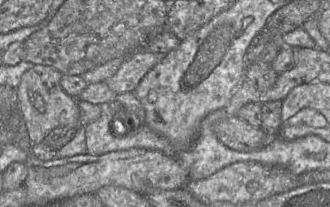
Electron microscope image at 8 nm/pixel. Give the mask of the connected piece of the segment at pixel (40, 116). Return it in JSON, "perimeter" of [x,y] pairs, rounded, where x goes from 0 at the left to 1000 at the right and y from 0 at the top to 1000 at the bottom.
{"perimeter":[[[109,309],[79,343],[48,444],[58,536],[73,575],[97,696],[133,681],[145,638],[173,614],[236,618],[248,604],[236,483],[206,459],[185,415],[188,353],[164,324]]]}

